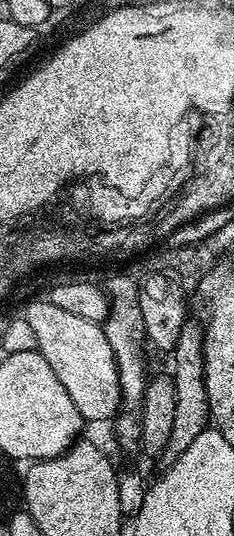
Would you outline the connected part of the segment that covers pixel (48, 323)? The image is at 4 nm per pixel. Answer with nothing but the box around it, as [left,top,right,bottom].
[22,301,120,424]

